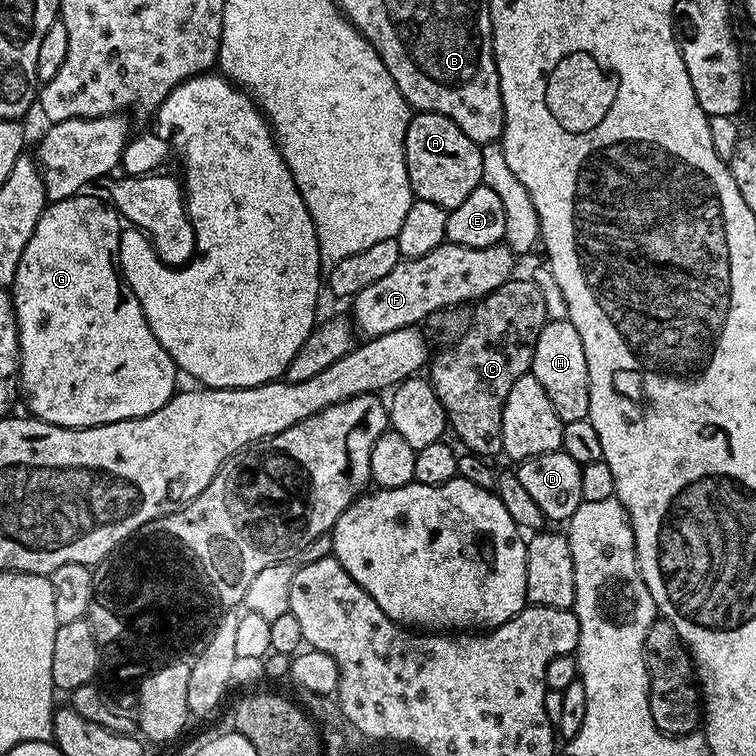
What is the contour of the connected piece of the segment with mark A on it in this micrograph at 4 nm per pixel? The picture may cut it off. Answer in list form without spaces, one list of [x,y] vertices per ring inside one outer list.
[[[417,111],[406,130],[404,161],[415,199],[452,209],[482,183],[481,145],[475,144],[453,120],[437,112]]]

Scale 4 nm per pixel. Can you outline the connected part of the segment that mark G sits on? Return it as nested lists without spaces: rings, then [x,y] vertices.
[[[77,194],[65,200],[53,200],[45,207],[42,218],[38,218],[38,226],[34,226],[34,234],[30,234],[30,242],[26,242],[26,250],[22,250],[22,262],[18,262],[18,274],[11,286],[12,301],[16,311],[16,325],[20,339],[20,386],[22,400],[28,403],[27,411],[37,420],[44,420],[54,426],[63,428],[93,428],[99,424],[133,420],[139,416],[154,414],[177,391],[176,376],[178,369],[175,362],[166,354],[162,342],[154,338],[154,330],[146,322],[146,314],[142,314],[142,306],[130,290],[130,286],[120,273],[120,234],[122,217],[115,207],[89,194]]]

